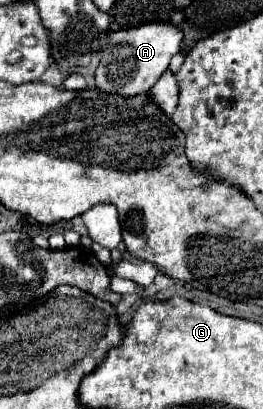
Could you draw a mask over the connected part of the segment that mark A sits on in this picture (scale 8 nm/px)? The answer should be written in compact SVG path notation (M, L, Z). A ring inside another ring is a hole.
M150 23L110 35L108 47L102 51L100 65L96 69L96 87L102 93L114 93L120 97L136 97L146 93L160 75L168 69L172 55L182 47L182 31L168 23Z

